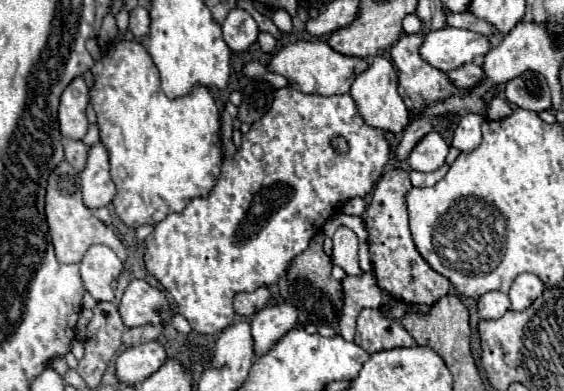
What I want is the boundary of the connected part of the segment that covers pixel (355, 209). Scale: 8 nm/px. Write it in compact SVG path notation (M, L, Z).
M352 198L352 200L346 202L346 206L342 208L342 212L344 214L356 214L356 216L360 216L364 212L364 206L366 206L366 202L362 198Z

